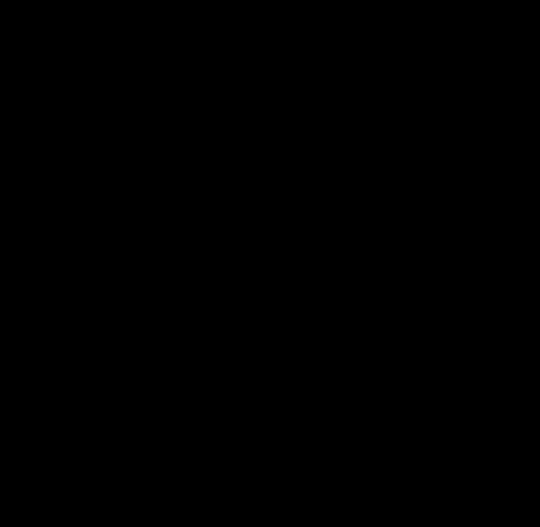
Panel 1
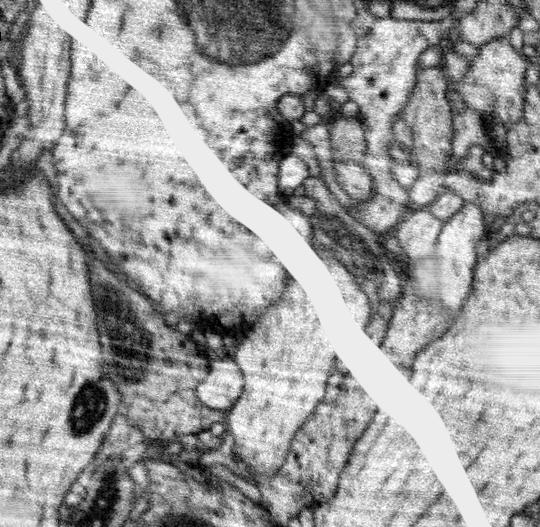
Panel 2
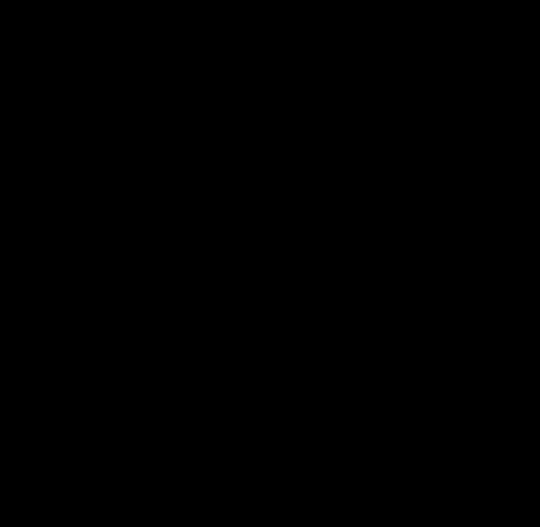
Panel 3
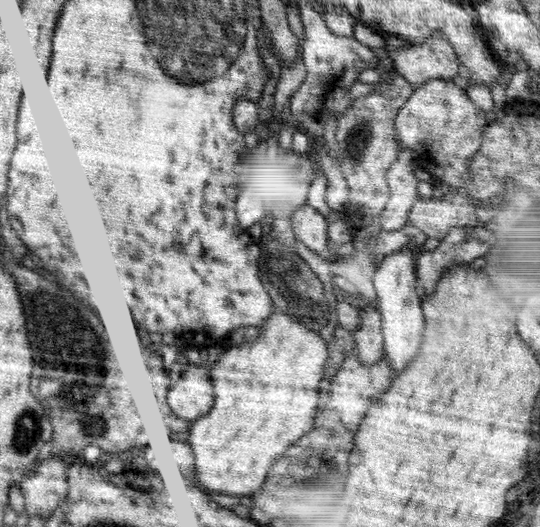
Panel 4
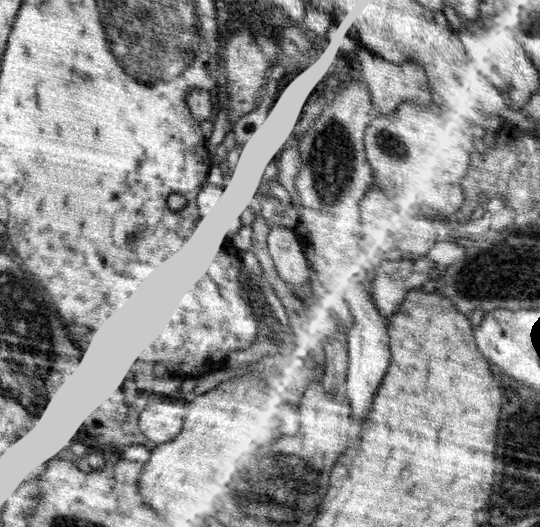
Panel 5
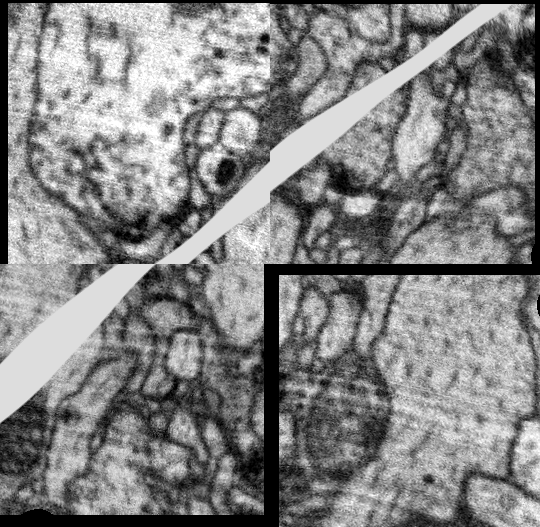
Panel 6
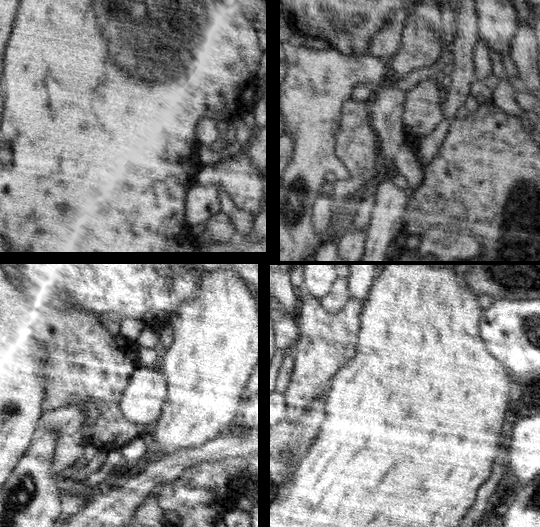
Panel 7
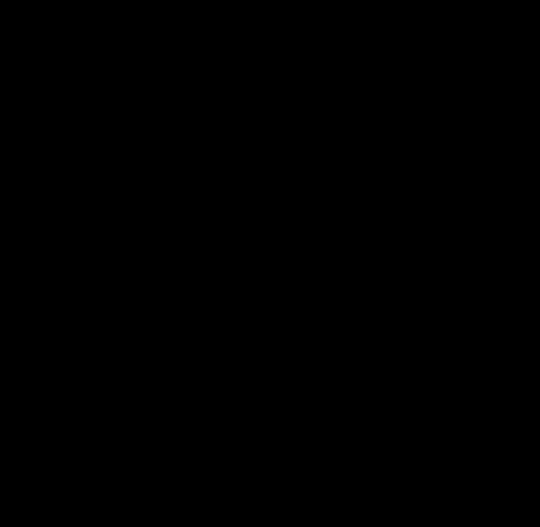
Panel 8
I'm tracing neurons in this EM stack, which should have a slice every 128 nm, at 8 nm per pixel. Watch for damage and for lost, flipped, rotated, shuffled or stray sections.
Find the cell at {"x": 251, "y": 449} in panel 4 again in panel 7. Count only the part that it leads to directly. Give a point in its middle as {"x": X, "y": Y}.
{"x": 217, "y": 339}

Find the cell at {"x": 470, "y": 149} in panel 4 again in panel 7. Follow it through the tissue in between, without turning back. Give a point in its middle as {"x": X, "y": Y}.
{"x": 423, "y": 112}

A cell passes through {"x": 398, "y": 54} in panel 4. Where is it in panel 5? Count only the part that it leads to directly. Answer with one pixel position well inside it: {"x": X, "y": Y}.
{"x": 386, "y": 83}

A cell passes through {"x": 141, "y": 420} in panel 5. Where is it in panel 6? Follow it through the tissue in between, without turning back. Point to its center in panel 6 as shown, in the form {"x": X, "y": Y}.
{"x": 184, "y": 356}

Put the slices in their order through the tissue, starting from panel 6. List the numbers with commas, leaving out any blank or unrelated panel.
6, 7, 2, 4, 5

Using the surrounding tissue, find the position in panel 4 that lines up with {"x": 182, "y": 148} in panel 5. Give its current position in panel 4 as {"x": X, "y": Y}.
{"x": 223, "y": 148}

